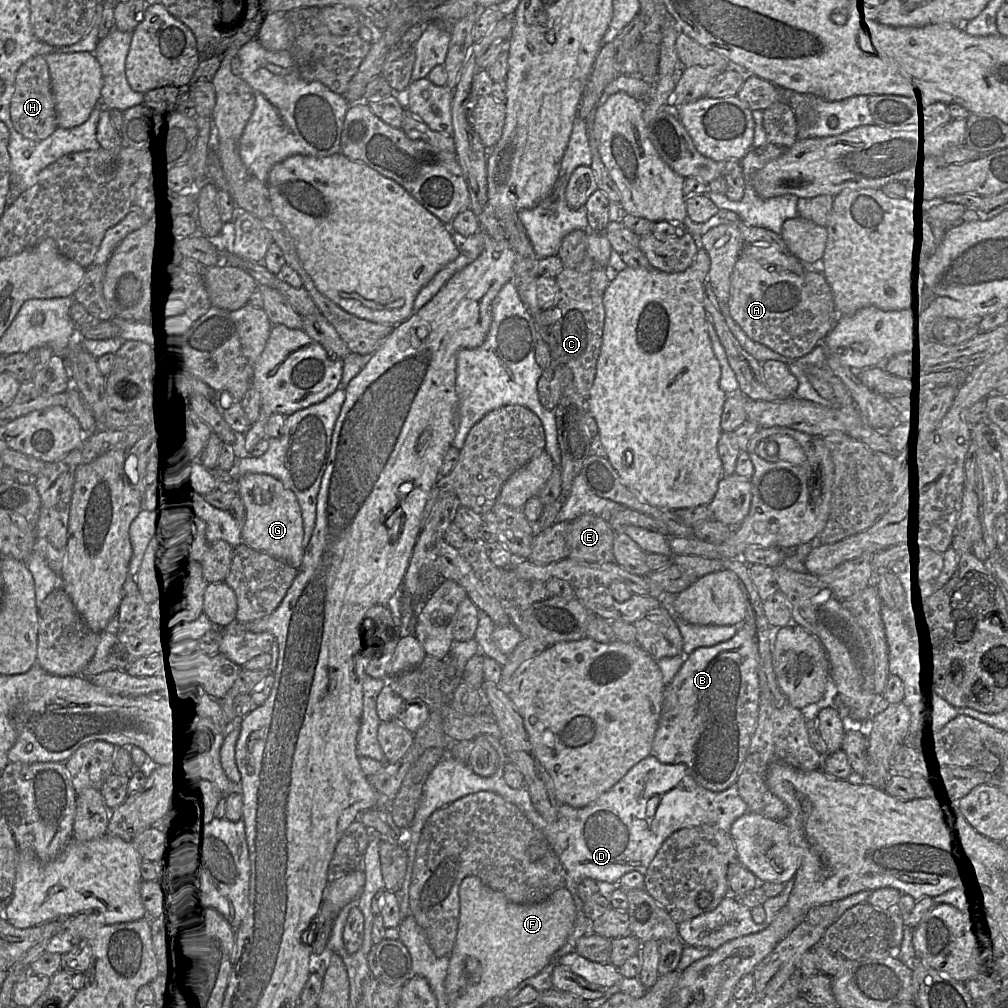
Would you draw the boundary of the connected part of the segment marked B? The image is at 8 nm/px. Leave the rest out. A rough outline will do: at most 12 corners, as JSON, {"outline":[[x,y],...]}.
{"outline":[[743,622],[665,688],[652,755],[734,785],[759,711]]}

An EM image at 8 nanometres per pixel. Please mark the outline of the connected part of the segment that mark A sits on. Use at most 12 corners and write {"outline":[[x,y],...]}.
{"outline":[[742,254],[727,306],[750,339],[788,359],[837,318],[821,271]]}

